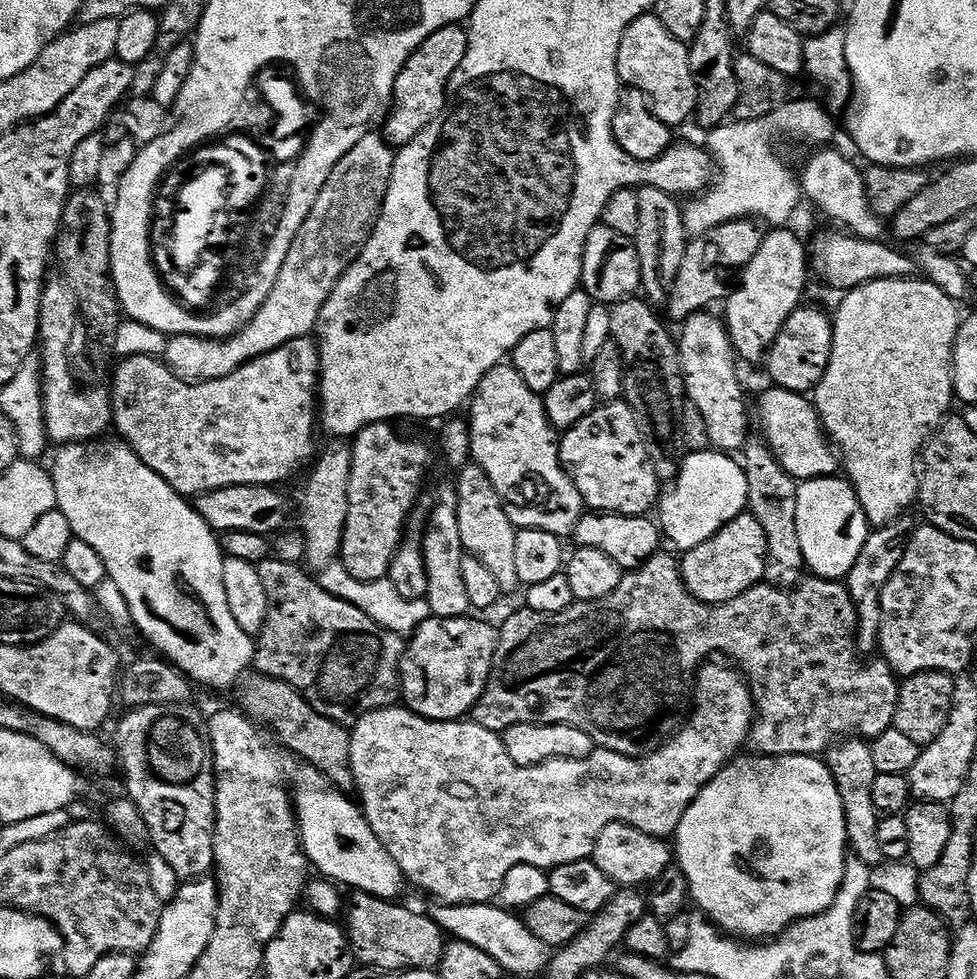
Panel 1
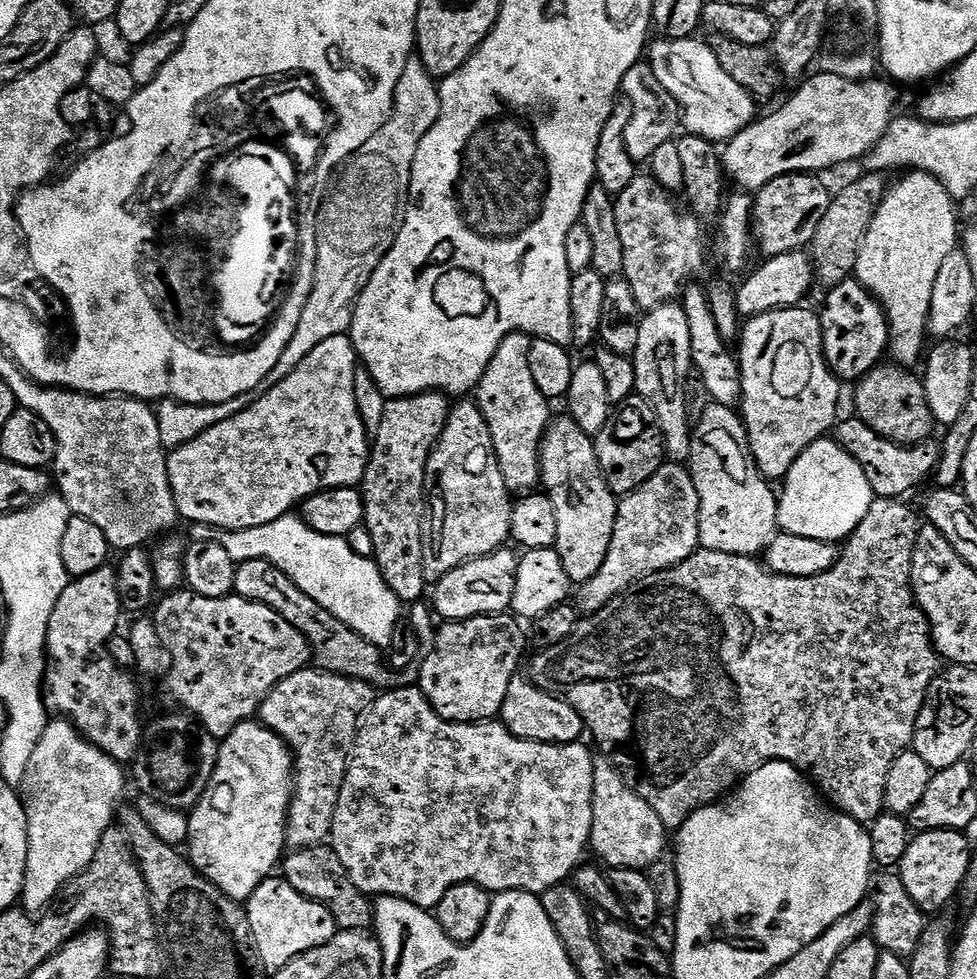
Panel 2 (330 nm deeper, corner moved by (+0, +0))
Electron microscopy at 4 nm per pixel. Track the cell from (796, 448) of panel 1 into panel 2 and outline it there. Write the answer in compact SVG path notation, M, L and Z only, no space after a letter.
M858 418L852 420L841 419L835 429L834 436L840 447L846 449L857 460L866 474L872 487L872 495L885 500L895 500L907 497L907 492L912 492L924 479L931 477L936 471L940 461L941 445L935 444L935 439L929 438L920 444L895 444L878 434L866 422Z

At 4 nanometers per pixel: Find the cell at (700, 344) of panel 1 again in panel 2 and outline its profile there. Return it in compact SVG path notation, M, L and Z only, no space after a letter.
M713 402L705 407L692 433L690 471L700 499L700 547L759 557L778 535L778 496L758 470L748 446L748 431L736 408Z

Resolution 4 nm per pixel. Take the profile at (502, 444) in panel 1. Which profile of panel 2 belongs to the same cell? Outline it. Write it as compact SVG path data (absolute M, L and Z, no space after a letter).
M511 332L498 346L494 358L486 366L474 392L486 422L490 426L490 438L494 442L496 457L509 493L524 494L541 483L540 444L548 431L550 416L548 397L538 390L530 374L530 346L533 337L525 332Z

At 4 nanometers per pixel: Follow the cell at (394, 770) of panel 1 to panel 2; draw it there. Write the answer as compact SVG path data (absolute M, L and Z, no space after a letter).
M405 686L385 691L377 695L368 711L364 713L356 733L356 743L348 758L346 778L338 798L338 806L332 823L330 846L338 854L346 870L348 880L358 886L369 898L377 896L401 896L420 908L435 909L438 902L456 884L481 884L493 894L501 892L541 893L550 886L565 883L581 867L584 851L587 853L592 839L592 819L594 810L594 770L597 757L592 756L593 749L584 742L575 744L543 744L533 740L523 740L500 722L477 722L475 724L457 724L443 720L432 709L432 704L416 686Z

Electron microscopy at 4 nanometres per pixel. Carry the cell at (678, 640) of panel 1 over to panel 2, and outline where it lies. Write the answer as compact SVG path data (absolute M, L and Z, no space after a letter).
M873 499L866 518L840 548L840 557L830 570L817 576L794 578L779 576L759 559L738 554L722 554L718 550L697 548L690 558L678 562L673 568L651 572L635 580L622 594L618 594L602 610L585 615L576 629L562 642L540 648L532 660L530 678L551 696L565 700L584 719L584 727L596 739L595 747L614 758L615 766L624 779L636 789L658 814L665 829L678 830L690 814L714 804L732 791L755 768L770 760L785 760L798 769L806 770L811 783L839 811L861 824L871 825L885 811L886 774L894 766L894 758L913 743L918 714L924 705L932 679L942 668L942 660L932 643L932 627L918 606L912 589L912 559L916 549L918 523L916 516L904 505L903 499Z

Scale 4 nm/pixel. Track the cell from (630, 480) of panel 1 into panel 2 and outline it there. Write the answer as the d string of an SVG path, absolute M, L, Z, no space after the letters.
M633 394L619 410L613 411L604 429L595 436L594 443L604 481L609 490L620 498L645 484L666 460L664 434L660 431L656 412L650 402L638 394Z

